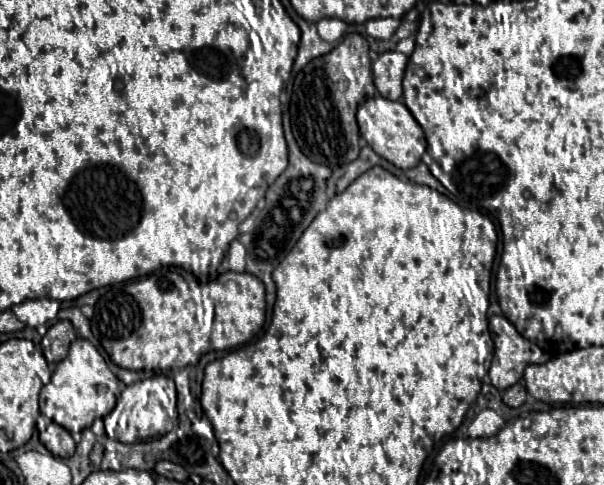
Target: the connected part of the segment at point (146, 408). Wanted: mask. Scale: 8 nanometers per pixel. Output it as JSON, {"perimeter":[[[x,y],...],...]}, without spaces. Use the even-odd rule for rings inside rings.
{"perimeter":[[[153,376],[126,386],[115,408],[104,417],[106,434],[124,444],[148,441],[170,432],[178,418],[177,392],[174,381],[167,376]]]}

